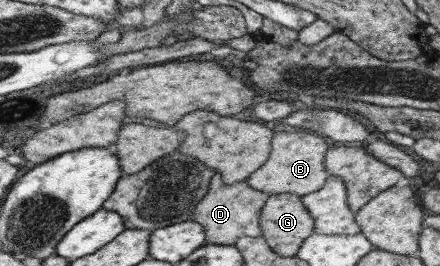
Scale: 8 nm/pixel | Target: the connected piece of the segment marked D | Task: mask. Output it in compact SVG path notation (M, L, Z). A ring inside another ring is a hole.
M214 173L208 183L206 194L196 203L190 220L203 228L204 242L208 244L232 245L240 236L261 236L259 227L259 210L268 198L264 192L256 192L244 184L244 180L224 184L221 176ZM232 186L232 188L230 188Z

